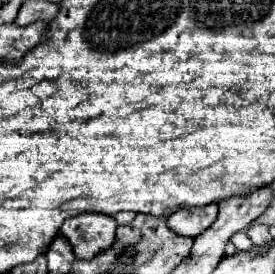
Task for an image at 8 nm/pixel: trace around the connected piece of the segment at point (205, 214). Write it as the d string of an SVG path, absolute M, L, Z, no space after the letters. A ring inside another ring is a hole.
M208 203L208 207L184 207L184 211L176 211L168 217L168 227L178 235L198 237L216 221L216 205Z

